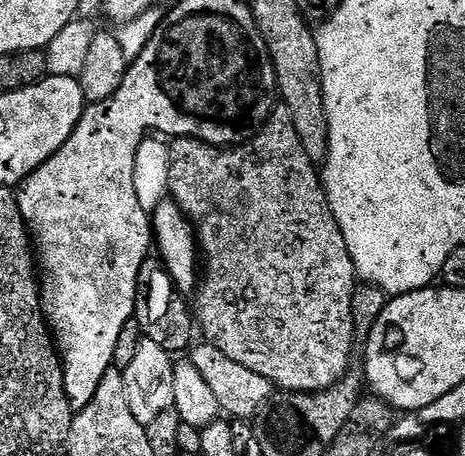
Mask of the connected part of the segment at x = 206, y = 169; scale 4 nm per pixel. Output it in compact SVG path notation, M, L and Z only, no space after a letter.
M282 106L276 107L262 130L245 144L218 148L197 138L176 136L169 145L169 196L197 229L197 243L201 249L201 279L193 296L193 304L197 309L198 327L200 324L207 335L204 336L206 343L215 344L221 354L233 358L233 362L249 366L249 370L261 374L261 378L269 378L272 385L285 386L286 391L323 392L333 387L348 375L351 351L355 348L355 340L357 341L357 313L351 309L357 287L355 263L349 254L349 246L345 246L345 234L341 234L341 226L337 226L337 218L327 201L320 169L311 161L309 154L305 154L305 146L301 146L301 138L297 138L289 110Z

